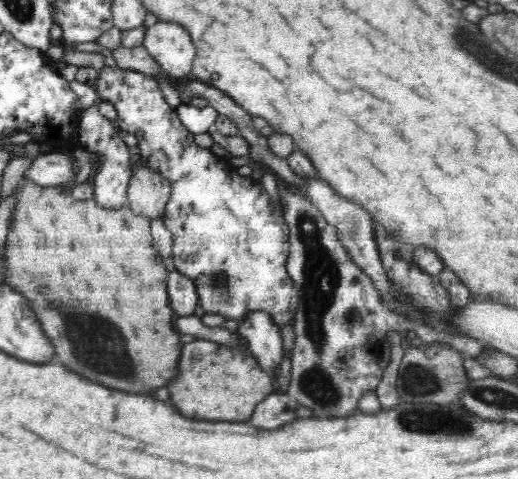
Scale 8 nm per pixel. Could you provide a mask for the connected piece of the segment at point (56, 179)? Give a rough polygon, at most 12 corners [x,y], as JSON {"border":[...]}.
{"border":[[66,153],[40,154],[26,169],[36,186],[74,187],[74,161]]}

